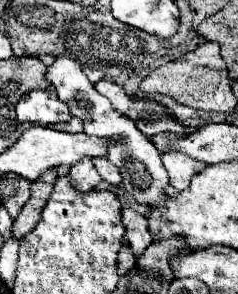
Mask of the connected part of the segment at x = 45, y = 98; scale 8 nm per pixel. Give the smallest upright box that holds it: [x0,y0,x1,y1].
[16,89,72,125]

